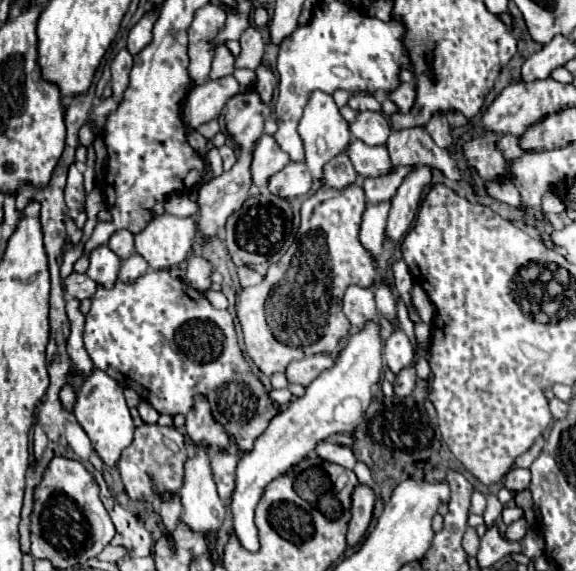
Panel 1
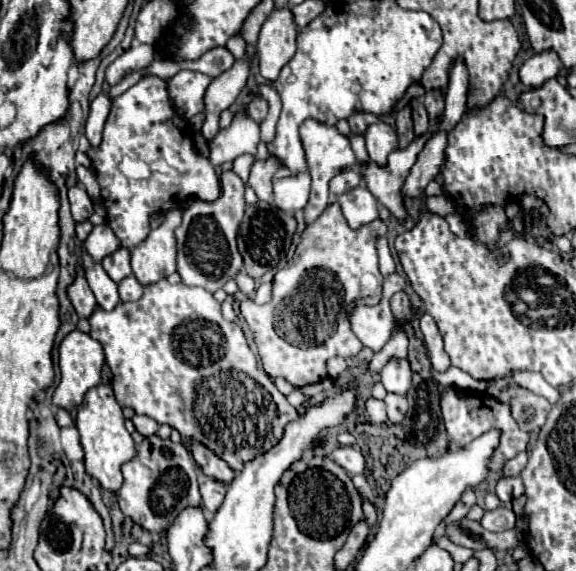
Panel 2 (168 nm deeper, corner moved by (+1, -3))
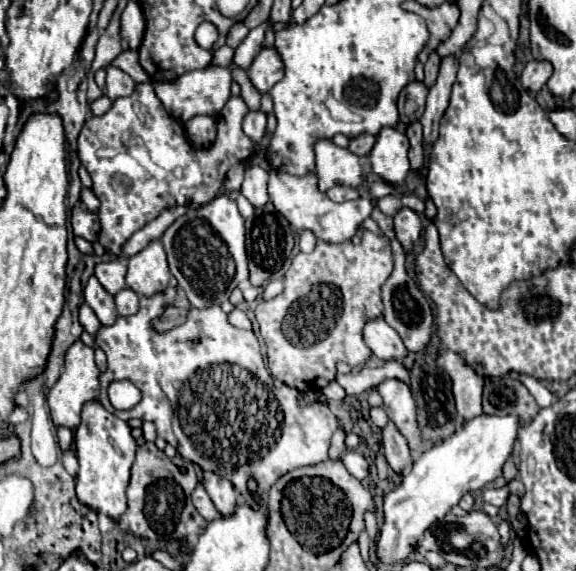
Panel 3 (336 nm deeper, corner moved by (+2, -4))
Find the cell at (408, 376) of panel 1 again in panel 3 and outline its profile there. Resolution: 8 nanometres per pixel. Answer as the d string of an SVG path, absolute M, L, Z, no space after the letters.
M391 422L383 428L381 444L385 450L385 460L391 466L391 470L397 474L405 474L405 470L413 464L413 458L409 454L405 438L399 434L399 430Z

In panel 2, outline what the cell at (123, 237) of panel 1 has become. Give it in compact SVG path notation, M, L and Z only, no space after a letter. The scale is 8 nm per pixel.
M124 247L116 249L112 255L108 255L108 257L102 259L102 267L106 269L106 273L116 283L122 281L124 277L128 277L132 273L132 269L130 269L130 251L124 249Z

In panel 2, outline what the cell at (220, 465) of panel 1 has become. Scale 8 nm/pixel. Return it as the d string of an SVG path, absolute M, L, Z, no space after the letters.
M200 473L198 475L198 485L200 485L204 509L210 511L210 513L216 513L218 507L222 505L222 501L224 501L226 483L216 483L216 479L208 479L208 475Z

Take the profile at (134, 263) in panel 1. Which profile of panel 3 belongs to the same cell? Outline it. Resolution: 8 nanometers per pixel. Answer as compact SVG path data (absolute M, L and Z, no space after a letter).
M125 288L115 296L115 304L117 304L119 316L131 316L139 310L139 296L133 290Z

